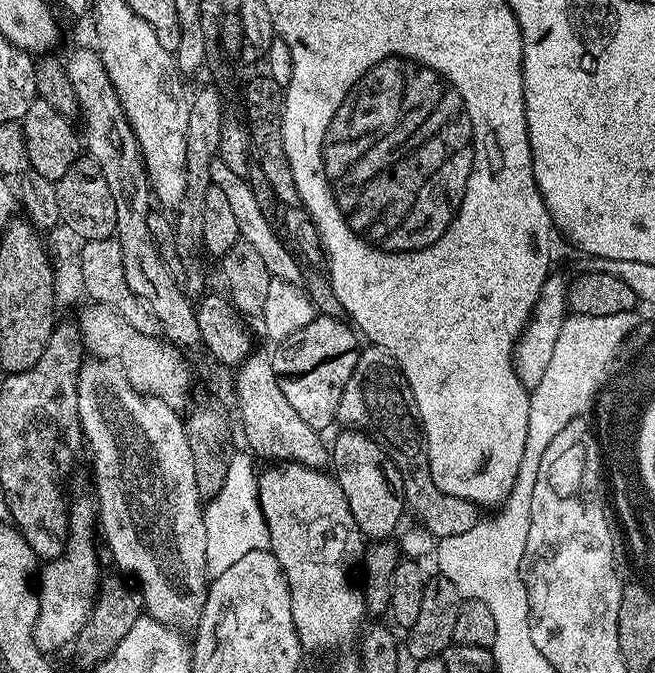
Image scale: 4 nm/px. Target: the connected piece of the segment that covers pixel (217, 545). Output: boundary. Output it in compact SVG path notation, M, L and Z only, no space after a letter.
M233 451L222 490L218 490L218 494L204 504L206 570L212 578L223 574L245 554L268 548L268 527L258 494L258 468L252 465L253 457L247 451L244 452Z

